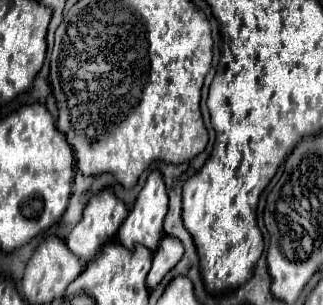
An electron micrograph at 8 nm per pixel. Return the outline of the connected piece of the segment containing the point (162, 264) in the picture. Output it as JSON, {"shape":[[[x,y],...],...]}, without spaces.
{"shape":[[[164,235],[162,241],[160,241],[160,247],[158,251],[154,253],[154,261],[152,261],[152,269],[148,273],[148,287],[154,289],[158,287],[158,283],[166,277],[168,271],[172,271],[176,267],[176,263],[182,259],[184,255],[184,247],[182,243],[176,239],[176,237],[170,237],[170,235]]]}

